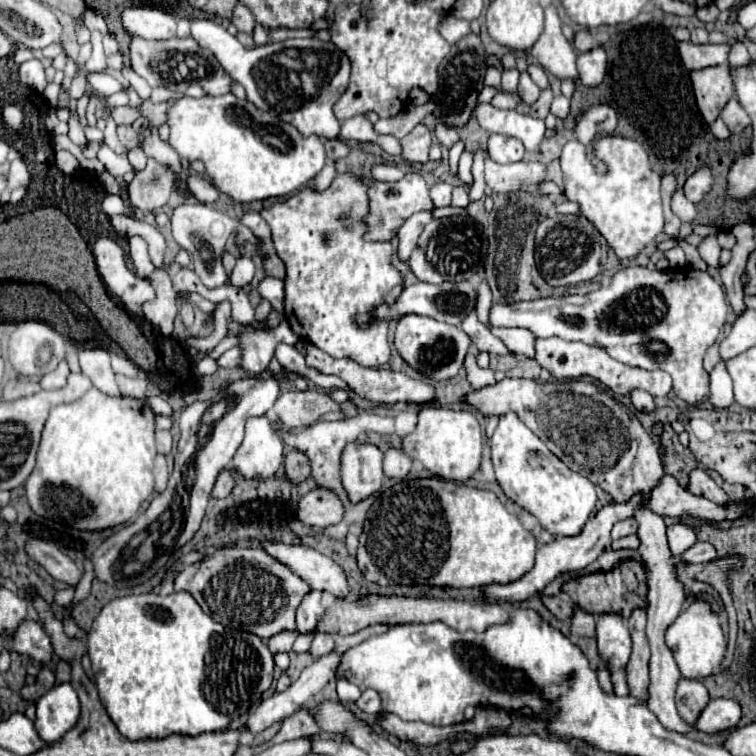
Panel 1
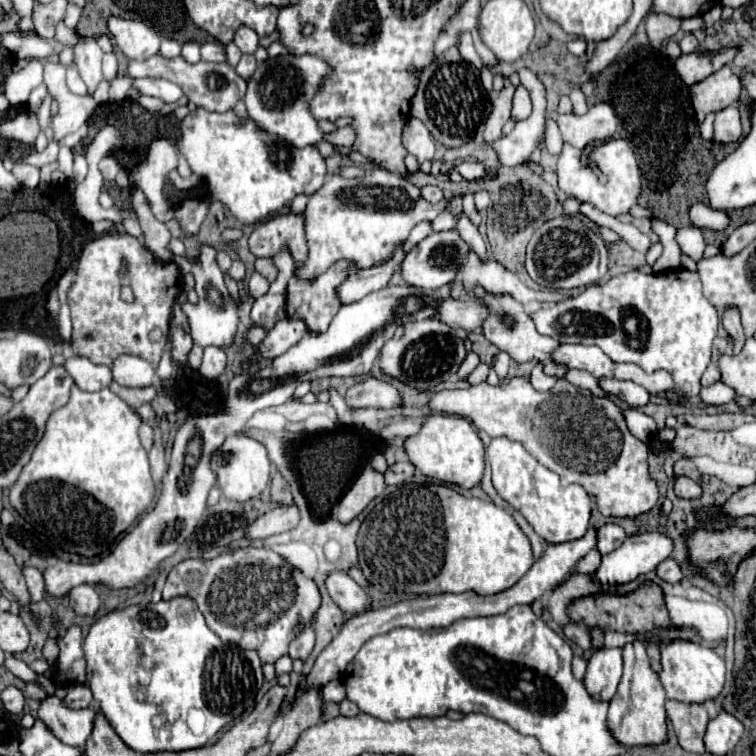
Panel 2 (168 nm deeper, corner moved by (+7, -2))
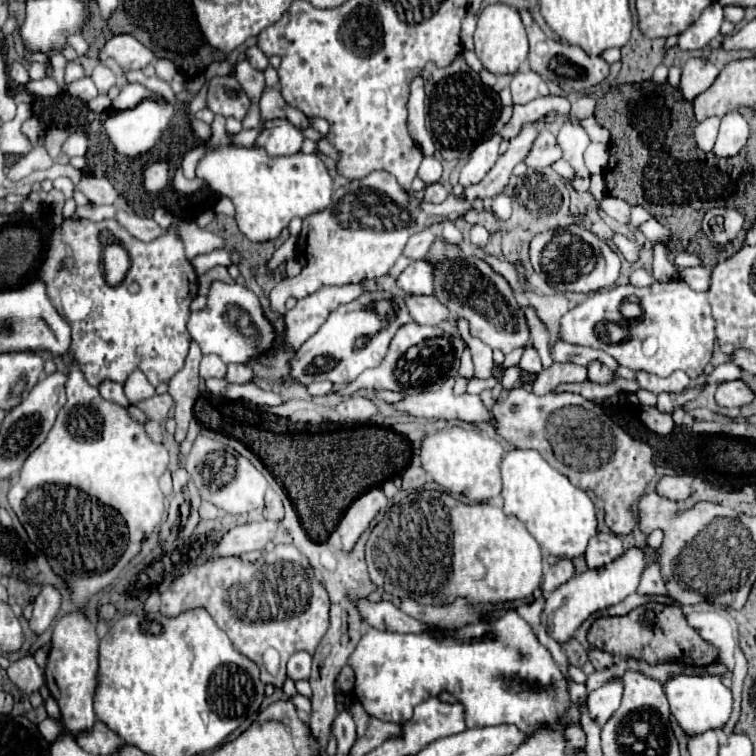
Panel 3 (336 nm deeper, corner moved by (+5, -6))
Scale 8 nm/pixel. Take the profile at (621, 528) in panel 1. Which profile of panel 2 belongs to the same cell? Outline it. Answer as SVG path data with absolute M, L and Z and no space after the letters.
M608 523L608 525L598 527L596 539L598 539L596 549L598 549L602 555L606 555L606 553L614 551L616 547L620 547L620 545L624 543L626 533L624 533L622 527L618 527L618 525L614 525L614 523Z

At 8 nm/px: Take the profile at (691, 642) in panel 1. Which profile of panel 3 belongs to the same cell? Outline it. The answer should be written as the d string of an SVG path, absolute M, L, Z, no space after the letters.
M688 673L670 675L668 681L664 683L664 693L668 697L674 719L678 721L686 735L698 735L706 729L722 727L732 711L732 693L722 683L720 675L688 675Z

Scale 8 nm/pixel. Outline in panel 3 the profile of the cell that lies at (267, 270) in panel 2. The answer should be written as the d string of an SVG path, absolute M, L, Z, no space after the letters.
M290 236L282 246L275 251L272 259L268 262L268 272L273 272L281 263L294 258L296 254L296 245L298 245L298 238Z

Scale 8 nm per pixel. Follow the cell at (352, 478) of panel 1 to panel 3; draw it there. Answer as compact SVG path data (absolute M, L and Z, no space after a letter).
M374 487L368 493L364 493L362 497L358 497L348 507L348 511L344 513L344 517L338 523L338 531L342 535L342 543L344 543L346 551L350 551L354 547L354 543L358 541L358 537L362 535L362 531L370 525L370 521L386 505L388 505L386 495L382 493L380 487Z

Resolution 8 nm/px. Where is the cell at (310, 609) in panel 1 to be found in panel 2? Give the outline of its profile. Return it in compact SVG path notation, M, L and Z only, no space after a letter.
M308 627L304 629L292 643L290 643L290 659L300 659L304 661L310 653L312 653L312 647L314 647L314 629Z

